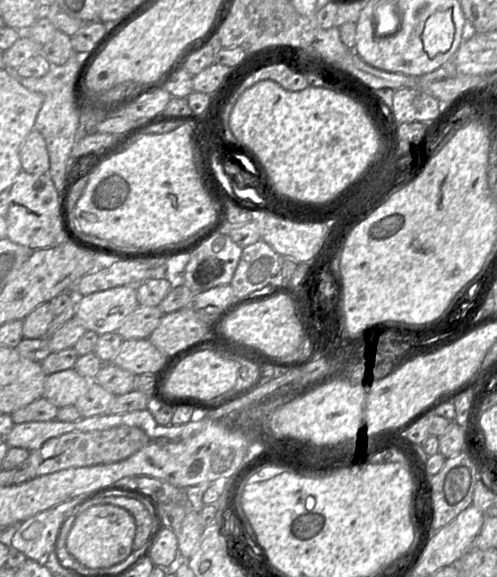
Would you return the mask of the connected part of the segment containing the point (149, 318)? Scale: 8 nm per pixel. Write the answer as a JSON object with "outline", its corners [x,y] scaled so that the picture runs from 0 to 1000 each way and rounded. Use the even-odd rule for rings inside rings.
{"outline":[[[280,529],[245,560],[235,577],[247,589],[298,588],[330,546],[318,530]]]}

